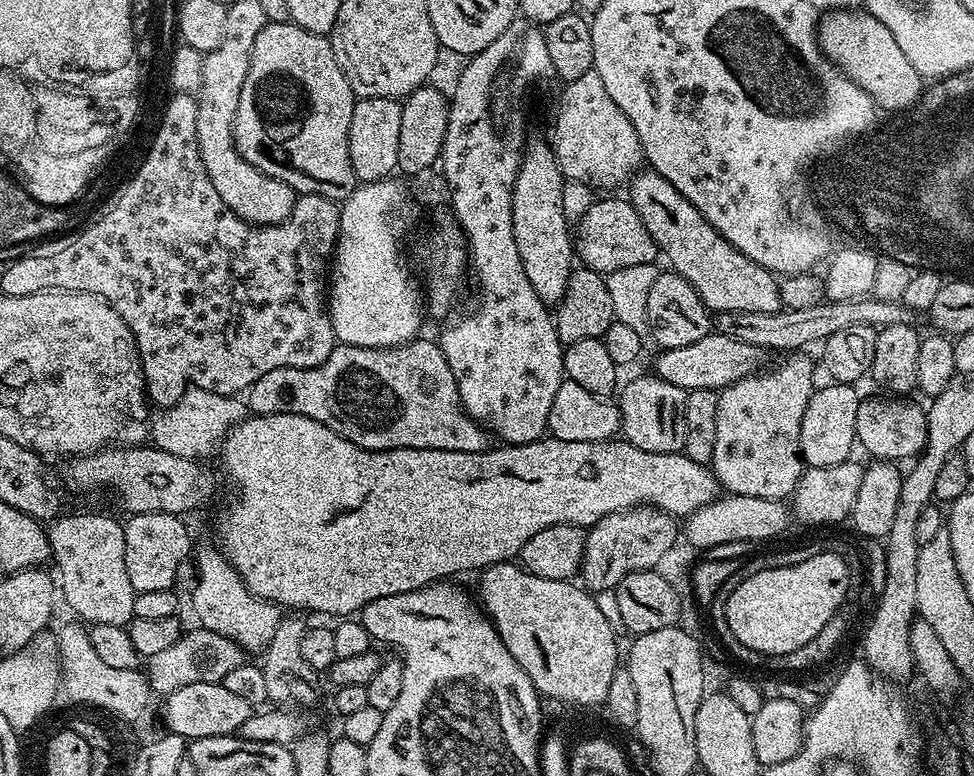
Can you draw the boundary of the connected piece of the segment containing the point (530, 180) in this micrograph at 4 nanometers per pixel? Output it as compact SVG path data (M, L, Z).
M536 140L527 145L524 157L518 170L518 178L512 187L512 225L514 226L514 242L518 246L518 255L522 258L522 266L526 269L526 278L530 278L530 286L534 286L534 294L542 298L545 306L555 306L566 294L566 286L570 282L570 274L574 267L574 236L570 231L570 218L562 206L562 190L566 179L558 166L551 143Z

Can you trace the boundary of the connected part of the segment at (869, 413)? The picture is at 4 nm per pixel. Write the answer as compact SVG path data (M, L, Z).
M881 396L882 398L863 397L856 413L857 443L881 461L909 461L920 455L925 448L928 433L927 411L900 396Z

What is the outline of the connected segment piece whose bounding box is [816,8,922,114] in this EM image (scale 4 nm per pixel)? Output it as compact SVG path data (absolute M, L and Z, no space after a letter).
M850 8L825 12L816 27L816 38L825 56L872 96L877 109L884 111L885 108L888 112L900 114L911 109L921 97L922 78L918 70L910 66L910 58L906 58L898 42L894 42L894 34L890 34L883 22L868 12Z

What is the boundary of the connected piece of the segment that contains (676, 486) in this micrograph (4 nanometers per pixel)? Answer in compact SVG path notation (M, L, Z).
M266 414L265 416L249 415L241 424L235 424L229 430L227 438L218 449L218 461L224 467L224 472L228 475L230 483L236 487L237 496L229 502L224 508L224 513L216 520L216 532L220 535L218 547L224 556L234 566L234 570L242 578L242 582L250 590L250 594L254 594L263 600L269 600L271 604L280 605L284 610L303 610L308 612L321 612L324 616L336 616L335 618L348 618L353 614L358 614L370 602L374 602L378 598L386 598L394 594L406 594L410 590L418 590L425 588L427 584L435 584L443 581L445 578L456 578L459 572L479 573L485 568L489 568L491 564L507 564L515 561L521 550L526 546L526 542L530 542L530 538L534 538L534 534L538 534L538 530L546 530L550 526L558 526L559 524L576 524L582 529L596 524L602 518L606 518L615 512L621 512L627 508L639 508L641 506L651 506L660 508L670 516L677 518L686 518L694 510L698 510L702 506L706 506L710 501L717 499L718 483L716 475L712 473L711 467L707 464L699 464L684 455L683 452L651 452L650 450L638 450L638 446L634 446L631 442L623 438L613 438L610 440L599 440L598 442L562 442L551 438L541 438L530 442L529 444L509 444L507 446L489 446L484 452L459 452L458 450L430 450L429 448L399 448L398 450L382 450L375 452L374 450L366 450L362 446L358 446L354 442L350 442L346 438L342 438L338 434L334 434L334 430L330 430L330 426L322 426L322 422L314 422L314 418L306 418L302 414Z

